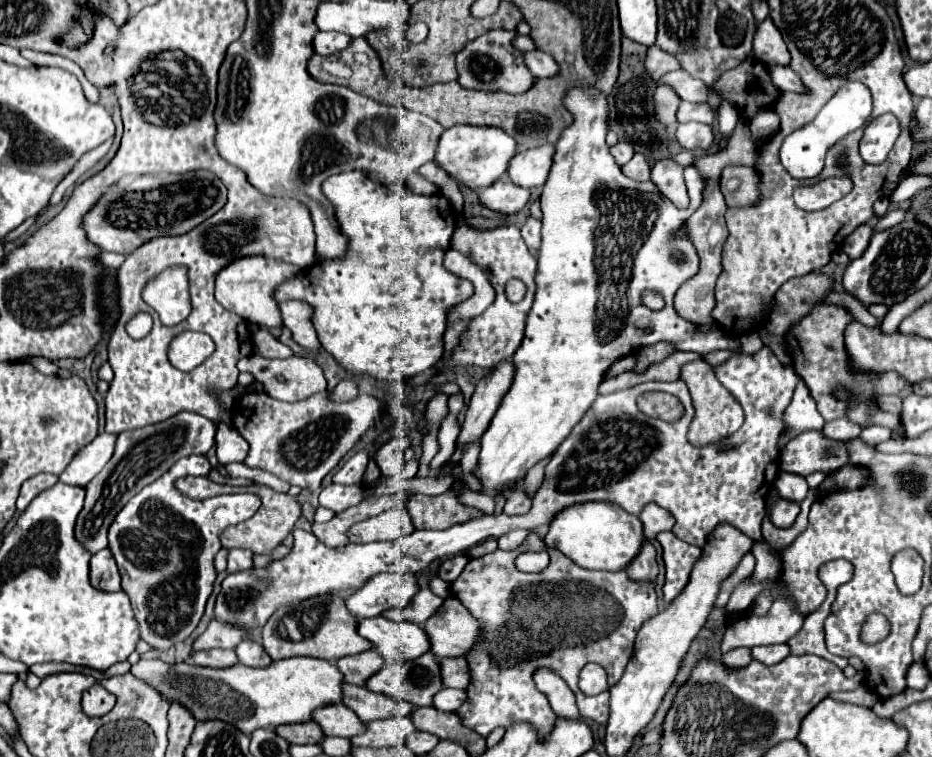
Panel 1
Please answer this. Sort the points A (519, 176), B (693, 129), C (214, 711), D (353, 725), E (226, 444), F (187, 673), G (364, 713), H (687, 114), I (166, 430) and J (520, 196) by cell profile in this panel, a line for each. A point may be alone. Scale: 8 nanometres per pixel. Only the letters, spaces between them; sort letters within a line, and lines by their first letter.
A
B
C F
D
E
G
H
I
J

